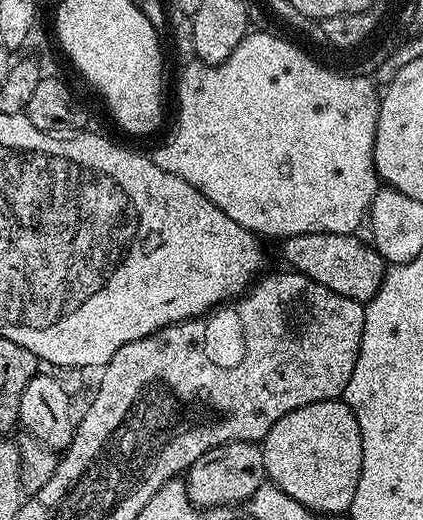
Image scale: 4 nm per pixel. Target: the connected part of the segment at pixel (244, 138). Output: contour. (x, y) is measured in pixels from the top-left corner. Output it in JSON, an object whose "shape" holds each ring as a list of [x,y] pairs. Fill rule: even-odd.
{"shape":[[[249,32],[247,37],[234,47],[234,51],[220,65],[203,63],[185,64],[180,70],[180,82],[176,85],[176,93],[180,96],[180,122],[176,125],[176,134],[165,143],[164,149],[154,153],[158,167],[170,171],[170,175],[178,175],[186,179],[210,203],[217,205],[222,212],[230,215],[234,223],[242,223],[251,233],[261,238],[280,237],[287,239],[294,235],[307,233],[350,233],[355,234],[360,224],[365,224],[372,208],[372,200],[378,188],[378,178],[374,167],[374,143],[378,127],[378,111],[380,110],[381,94],[377,86],[367,76],[348,77],[344,73],[324,72],[320,66],[307,61],[296,49],[272,37],[257,36]]]}

